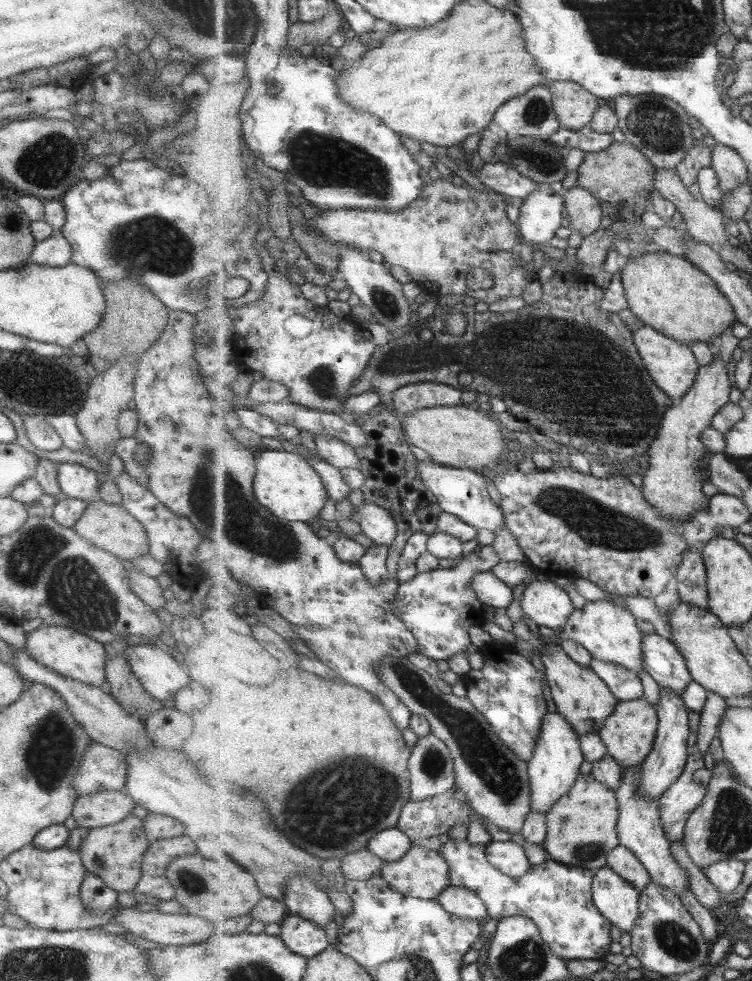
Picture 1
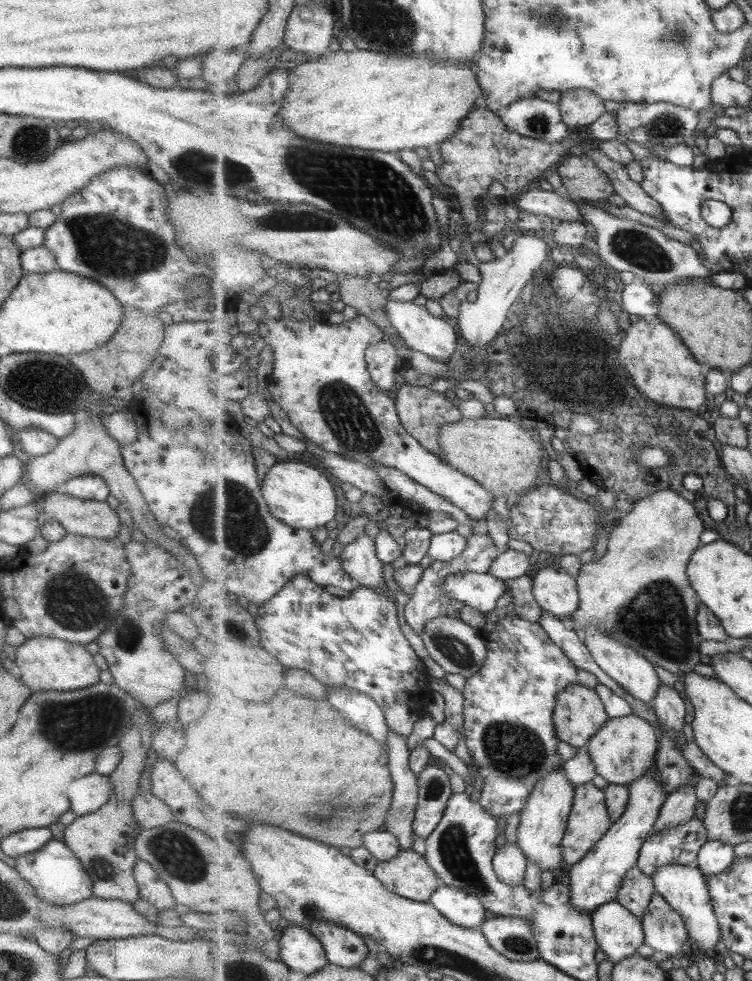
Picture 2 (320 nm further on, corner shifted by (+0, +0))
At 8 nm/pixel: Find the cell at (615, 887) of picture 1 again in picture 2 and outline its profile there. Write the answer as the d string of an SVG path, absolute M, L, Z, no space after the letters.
M618 900L600 906L592 913L592 919L599 949L614 964L637 954L646 944L642 919Z

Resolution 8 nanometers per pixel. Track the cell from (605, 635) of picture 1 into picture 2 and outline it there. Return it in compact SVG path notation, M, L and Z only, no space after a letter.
M588 624L584 628L582 640L586 642L593 658L597 664L609 675L615 682L620 684L623 690L634 696L637 700L644 702L647 706L654 707L654 700L658 696L661 680L653 668L653 663L649 662L640 652L633 650L630 646L625 646L622 642L617 642L614 638L603 634L598 626Z

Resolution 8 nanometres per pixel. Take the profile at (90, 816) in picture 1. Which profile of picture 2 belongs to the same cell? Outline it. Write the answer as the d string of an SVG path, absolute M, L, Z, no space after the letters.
M95 772L74 779L66 790L71 811L76 814L76 817L95 812L109 801L111 787L112 784L107 775Z

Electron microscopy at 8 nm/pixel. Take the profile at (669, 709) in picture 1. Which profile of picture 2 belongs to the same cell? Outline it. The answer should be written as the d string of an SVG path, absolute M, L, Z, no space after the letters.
M654 766L643 778L636 780L630 787L629 807L619 821L614 822L609 833L590 850L587 857L571 867L570 878L571 902L580 910L592 915L600 906L618 900L625 877L631 869L638 867L641 849L653 834L663 808L668 799L658 780L658 768Z

